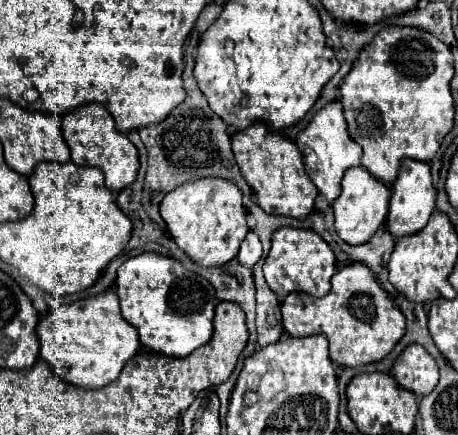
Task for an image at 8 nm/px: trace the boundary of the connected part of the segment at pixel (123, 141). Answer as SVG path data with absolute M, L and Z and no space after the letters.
M90 103L90 105L80 105L78 109L70 111L62 119L62 135L70 147L72 161L82 167L96 167L104 173L106 177L106 187L110 191L122 191L128 187L136 175L138 175L138 151L130 143L130 139L116 131L114 117L104 109L104 105Z

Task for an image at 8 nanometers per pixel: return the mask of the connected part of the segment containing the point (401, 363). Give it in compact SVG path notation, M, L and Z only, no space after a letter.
M408 345L394 361L392 377L408 391L426 395L438 383L438 365L422 345Z

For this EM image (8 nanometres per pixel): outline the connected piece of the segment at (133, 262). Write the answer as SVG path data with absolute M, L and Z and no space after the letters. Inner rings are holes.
M140 253L118 267L116 293L124 319L136 327L140 343L168 357L188 357L212 337L214 291L210 283L184 269L174 257ZM174 283L174 285L172 285Z

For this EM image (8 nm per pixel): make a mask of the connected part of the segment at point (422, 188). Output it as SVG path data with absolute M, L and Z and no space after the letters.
M404 159L400 163L400 173L392 185L392 197L390 197L390 209L388 209L388 217L386 217L386 225L388 231L398 239L404 235L412 235L418 233L426 223L428 217L434 211L434 199L436 199L436 189L432 185L432 177L430 177L430 167L424 161L416 161L416 159Z

